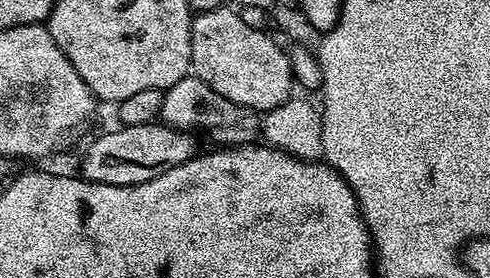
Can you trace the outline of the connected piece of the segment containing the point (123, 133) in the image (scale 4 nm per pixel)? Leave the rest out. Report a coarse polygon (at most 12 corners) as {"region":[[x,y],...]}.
{"region":[[162,121],[99,136],[80,178],[134,187],[199,151]]}

